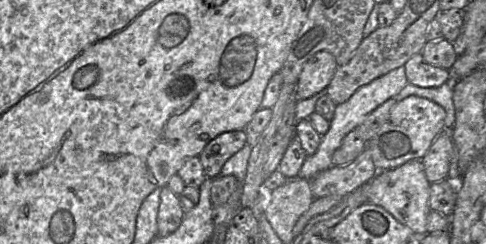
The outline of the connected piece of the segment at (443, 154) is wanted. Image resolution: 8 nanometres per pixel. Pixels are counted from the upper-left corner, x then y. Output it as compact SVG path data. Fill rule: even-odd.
M444 130L436 137L426 155L422 158L425 175L431 184L448 178L452 155L451 130Z

